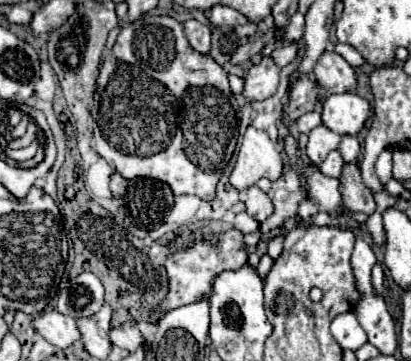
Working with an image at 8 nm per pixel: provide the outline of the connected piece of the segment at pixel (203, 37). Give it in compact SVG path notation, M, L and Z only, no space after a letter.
M188 19L184 23L184 31L186 31L186 37L188 37L190 45L198 53L204 53L204 55L210 53L210 27L208 25L204 25L196 19Z

